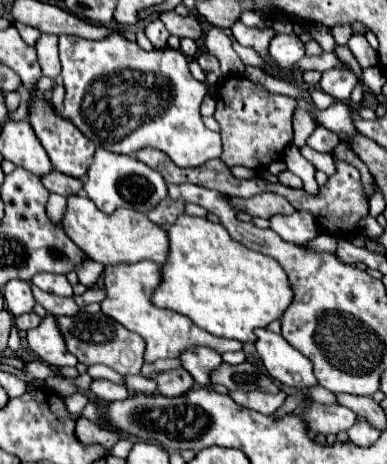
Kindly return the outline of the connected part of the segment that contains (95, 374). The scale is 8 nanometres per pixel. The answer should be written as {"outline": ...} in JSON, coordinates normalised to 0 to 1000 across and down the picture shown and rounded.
{"outline":[[[264,784],[227,789],[225,804],[243,817],[271,815],[300,828],[320,830],[318,810]]]}

